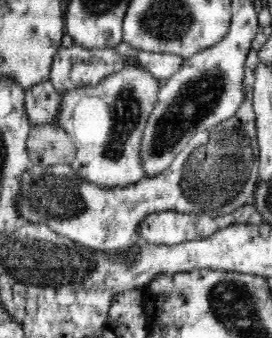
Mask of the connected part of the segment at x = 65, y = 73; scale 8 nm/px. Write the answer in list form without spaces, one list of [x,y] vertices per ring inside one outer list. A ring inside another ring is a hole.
[[[73,44],[69,48],[59,47],[50,68],[50,81],[59,93],[69,89],[83,88],[85,85],[96,85],[102,78],[119,72],[125,66],[125,59],[115,48],[83,48]]]

